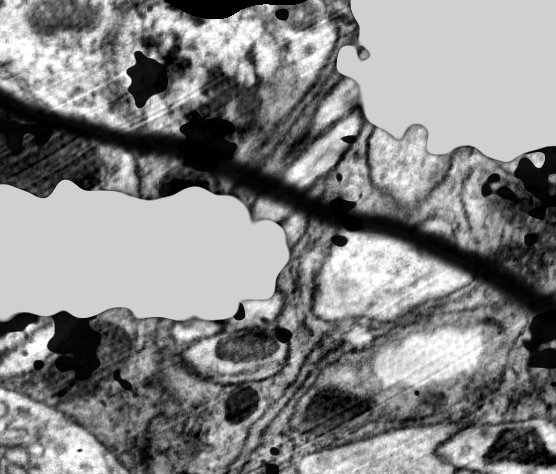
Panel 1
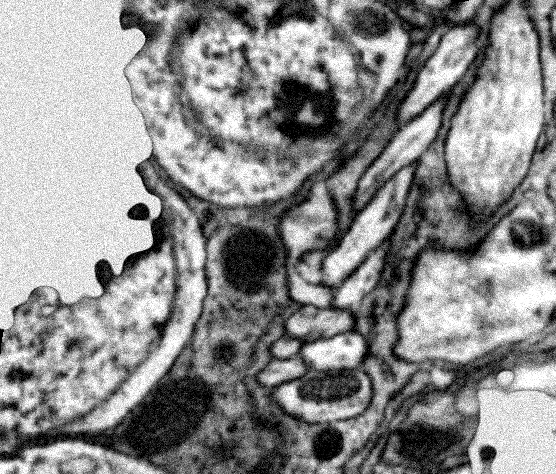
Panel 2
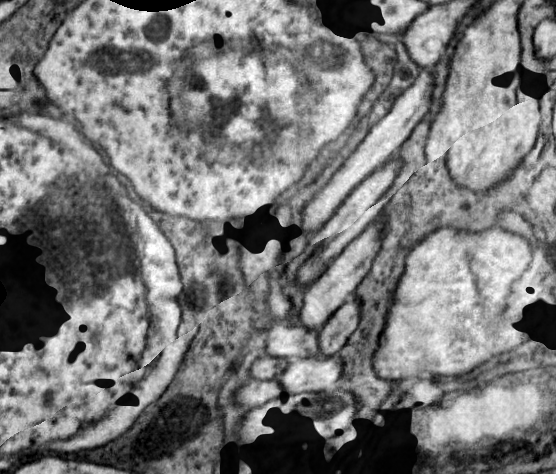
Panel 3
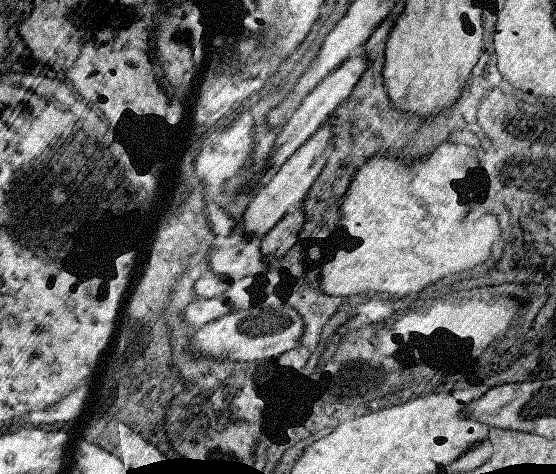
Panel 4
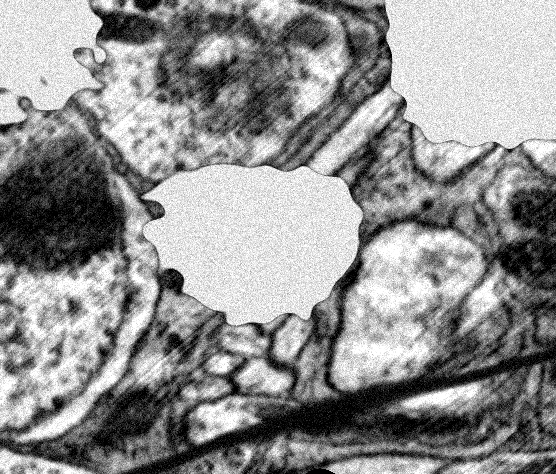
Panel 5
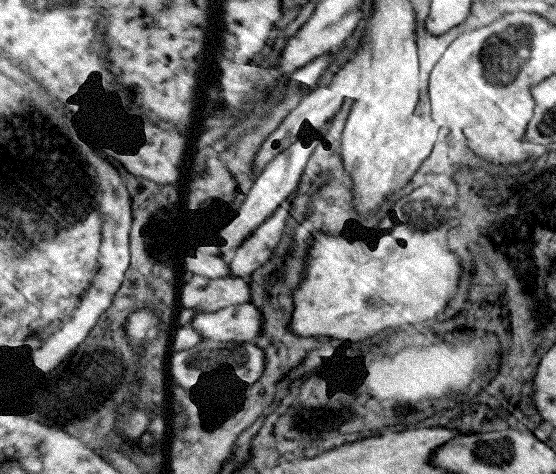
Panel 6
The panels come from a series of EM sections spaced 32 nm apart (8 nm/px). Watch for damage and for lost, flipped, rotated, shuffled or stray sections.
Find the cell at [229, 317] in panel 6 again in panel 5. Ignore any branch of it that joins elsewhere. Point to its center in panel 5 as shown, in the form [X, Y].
[259, 376]

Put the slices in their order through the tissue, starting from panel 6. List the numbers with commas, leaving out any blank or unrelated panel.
6, 2, 1, 4, 3, 5

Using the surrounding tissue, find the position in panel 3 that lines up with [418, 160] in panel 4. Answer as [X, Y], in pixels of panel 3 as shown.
[474, 243]

